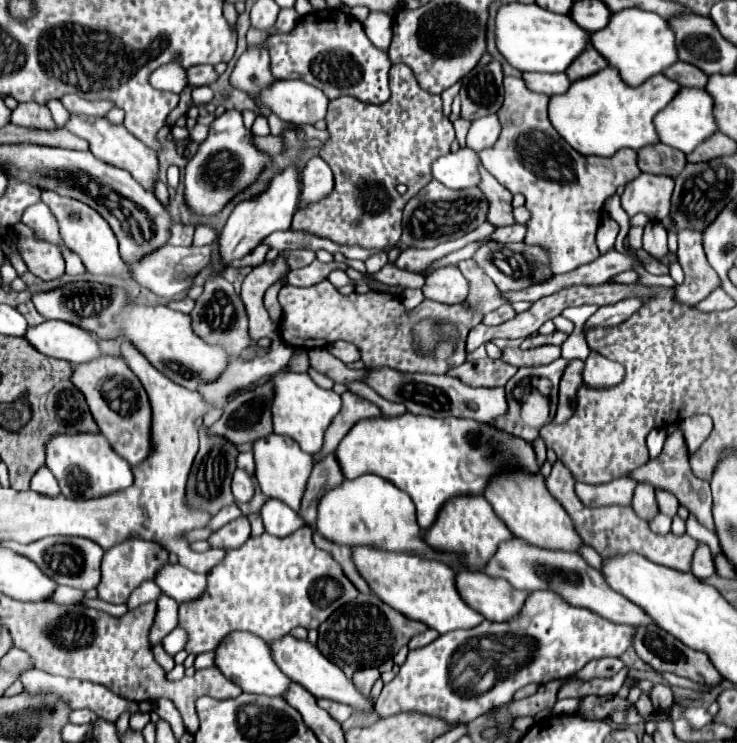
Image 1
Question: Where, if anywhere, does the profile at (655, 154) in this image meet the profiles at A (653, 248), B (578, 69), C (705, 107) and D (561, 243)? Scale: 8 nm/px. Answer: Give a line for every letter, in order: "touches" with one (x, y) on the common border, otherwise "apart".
A: apart
B: apart
C: touches (672, 147)
D: touches (637, 163)

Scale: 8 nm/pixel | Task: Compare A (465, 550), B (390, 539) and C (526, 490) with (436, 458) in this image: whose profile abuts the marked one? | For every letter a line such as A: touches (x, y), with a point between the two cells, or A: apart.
A: touches (446, 503)
B: touches (395, 486)
C: touches (510, 470)

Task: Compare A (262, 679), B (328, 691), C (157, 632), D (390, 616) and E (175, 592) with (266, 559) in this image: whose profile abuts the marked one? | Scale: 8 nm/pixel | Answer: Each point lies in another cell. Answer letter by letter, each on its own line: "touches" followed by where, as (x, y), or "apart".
A: touches (241, 631)
B: touches (278, 639)
C: touches (176, 614)
D: touches (335, 610)
E: touches (201, 595)

